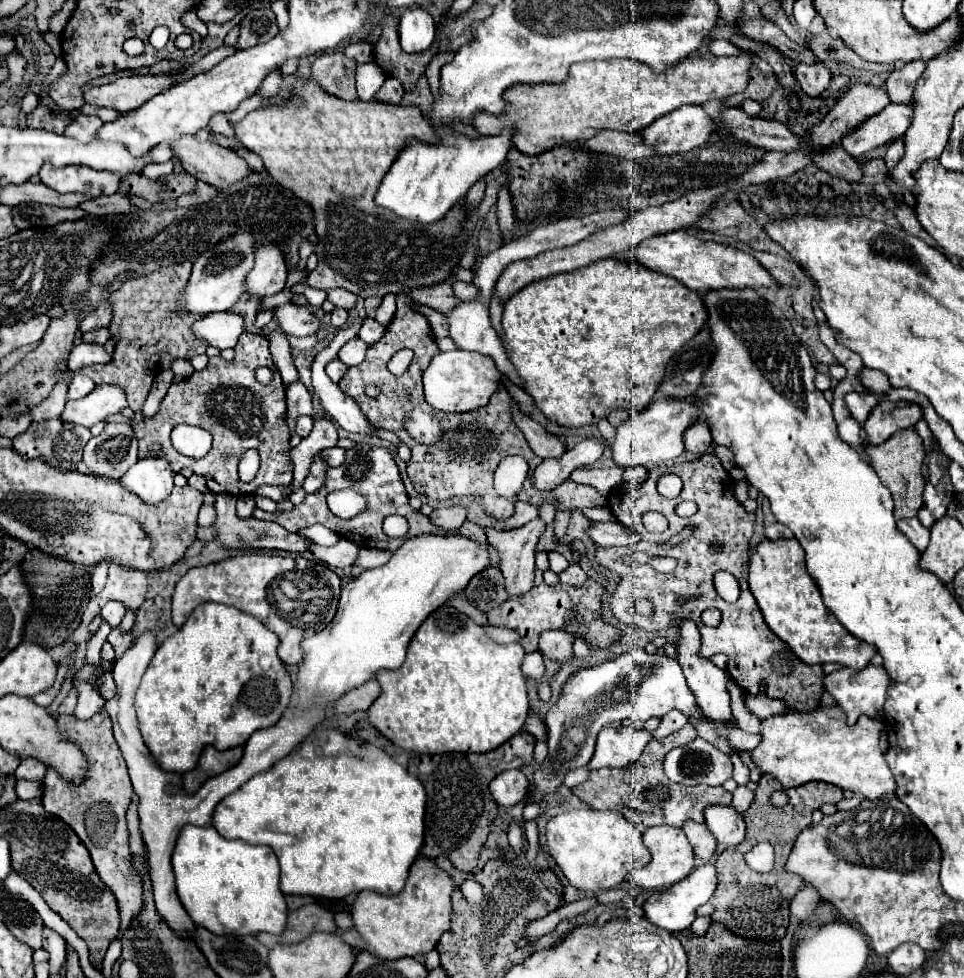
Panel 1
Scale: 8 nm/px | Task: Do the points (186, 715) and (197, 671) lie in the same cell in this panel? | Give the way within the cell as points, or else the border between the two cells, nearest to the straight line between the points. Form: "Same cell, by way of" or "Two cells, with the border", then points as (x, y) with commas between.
Same cell, by way of (175, 708), (182, 696)

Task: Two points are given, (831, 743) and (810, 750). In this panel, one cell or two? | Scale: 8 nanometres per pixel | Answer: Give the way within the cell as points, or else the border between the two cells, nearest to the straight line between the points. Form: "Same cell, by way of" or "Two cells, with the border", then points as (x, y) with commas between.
Same cell, by way of (820, 745)

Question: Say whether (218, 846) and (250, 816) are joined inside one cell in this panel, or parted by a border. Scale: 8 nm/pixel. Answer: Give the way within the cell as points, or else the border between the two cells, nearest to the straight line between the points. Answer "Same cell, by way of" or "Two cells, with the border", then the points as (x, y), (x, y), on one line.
Two cells, with the border (212, 825), (221, 836), (229, 840), (239, 839), (249, 844), (270, 846), (280, 864), (280, 889), (284, 894)

